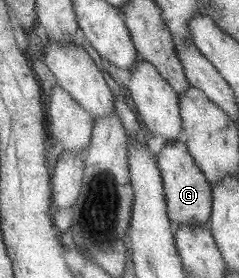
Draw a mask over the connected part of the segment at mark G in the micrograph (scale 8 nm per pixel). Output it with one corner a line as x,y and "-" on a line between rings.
165,140
165,143
155,151
155,157
158,168
162,172
169,221
188,227
207,223
212,213
212,185
188,153
184,140

